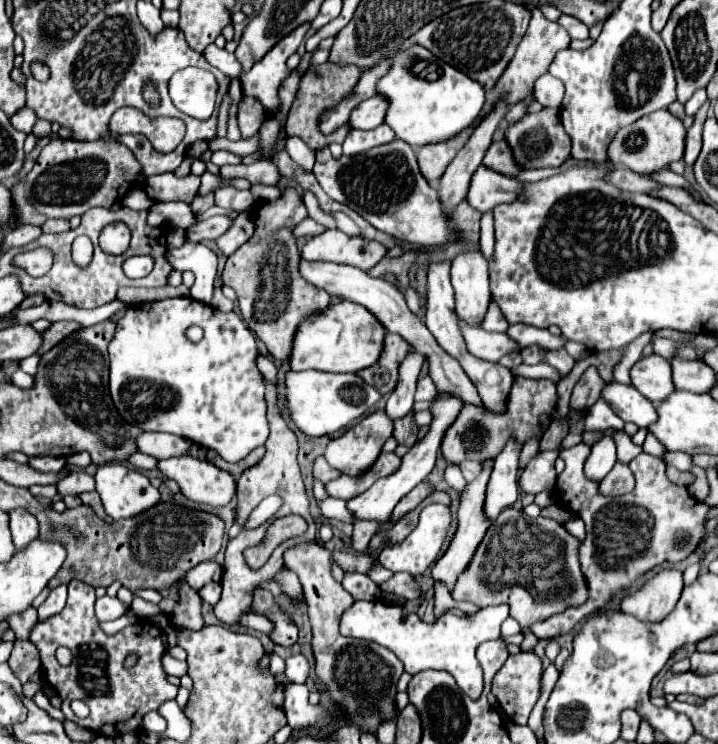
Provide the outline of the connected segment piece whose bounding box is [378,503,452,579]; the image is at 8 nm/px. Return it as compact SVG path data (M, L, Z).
M432 503L426 505L420 513L420 523L412 533L402 541L402 545L394 545L394 547L384 547L380 551L380 563L382 567L398 573L398 571L406 571L410 573L414 579L418 579L420 575L424 575L442 555L442 547L448 541L448 531L452 527L452 511L446 505L440 503Z

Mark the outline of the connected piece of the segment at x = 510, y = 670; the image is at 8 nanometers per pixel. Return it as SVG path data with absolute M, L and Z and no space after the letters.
M516 653L506 659L502 669L496 673L494 683L492 683L491 692L496 697L498 703L514 723L526 725L532 707L536 705L540 697L540 681L542 681L542 659L534 653Z

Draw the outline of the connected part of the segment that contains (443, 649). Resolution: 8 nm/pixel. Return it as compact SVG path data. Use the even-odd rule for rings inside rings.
M382 599L374 601L356 601L340 621L340 633L344 637L356 637L374 641L386 649L390 649L402 663L406 673L416 675L424 669L444 669L454 675L458 687L470 697L480 699L484 679L482 667L476 659L476 647L490 639L500 639L500 625L509 617L507 605L489 606L478 609L476 613L456 617L442 615L432 625L422 621L416 613L406 613L402 605L388 605Z

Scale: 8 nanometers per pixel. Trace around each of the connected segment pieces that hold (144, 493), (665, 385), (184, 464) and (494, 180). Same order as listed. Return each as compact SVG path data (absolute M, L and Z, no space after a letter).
M106 463L98 467L94 477L96 477L96 491L100 493L104 509L114 521L138 515L160 501L160 491L150 483L150 479L126 463Z
M650 355L636 361L630 377L634 387L654 405L662 403L662 399L668 399L676 389L670 375L670 361L660 355Z
M190 455L158 461L158 469L182 489L182 495L212 507L224 507L236 493L236 481L230 473Z
M480 165L478 171L472 175L470 191L468 191L468 203L486 213L492 211L496 205L502 203L514 203L514 199L520 199L524 183L516 177L506 177L490 171L486 165Z

